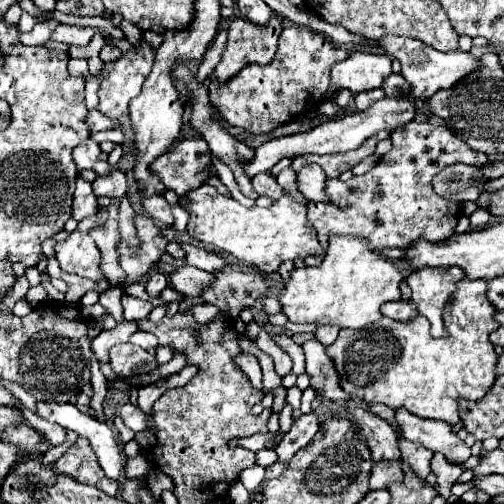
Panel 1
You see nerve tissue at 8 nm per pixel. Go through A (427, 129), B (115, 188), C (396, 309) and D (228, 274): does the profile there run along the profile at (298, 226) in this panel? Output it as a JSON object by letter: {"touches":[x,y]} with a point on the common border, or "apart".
{"A":{"touches":[313,227]},"B":"apart","C":"apart","D":{"touches":[254,267]}}

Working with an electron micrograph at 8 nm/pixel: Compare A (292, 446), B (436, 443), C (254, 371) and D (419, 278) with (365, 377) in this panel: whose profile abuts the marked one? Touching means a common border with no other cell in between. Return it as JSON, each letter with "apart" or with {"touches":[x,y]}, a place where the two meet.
{"A":"apart","B":{"touches":[424,418]},"C":"apart","D":{"touches":[445,310]}}

